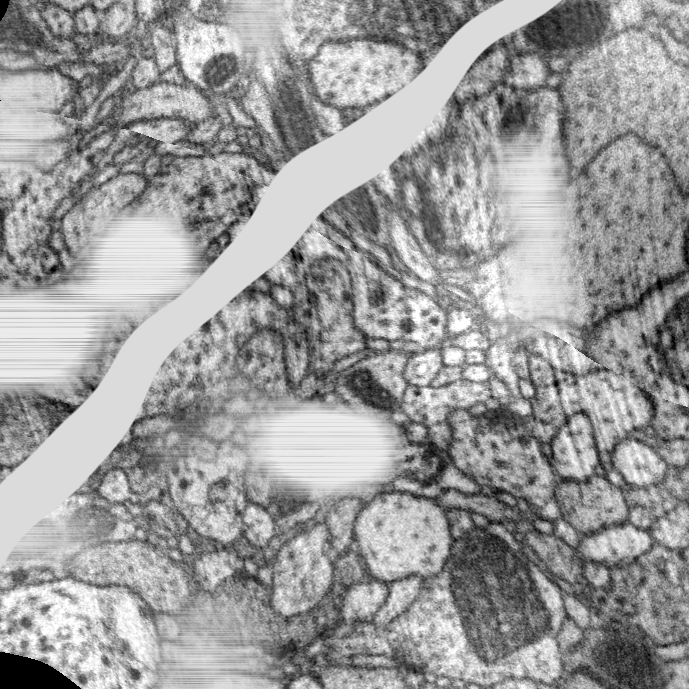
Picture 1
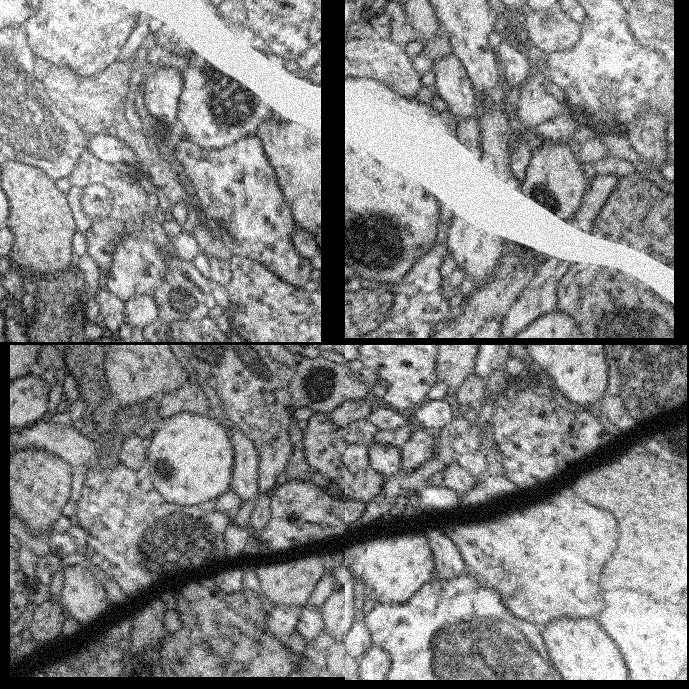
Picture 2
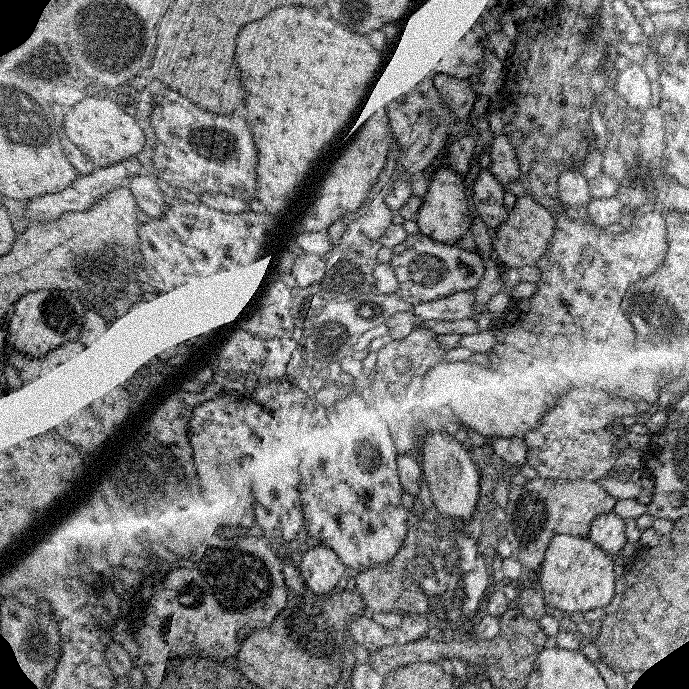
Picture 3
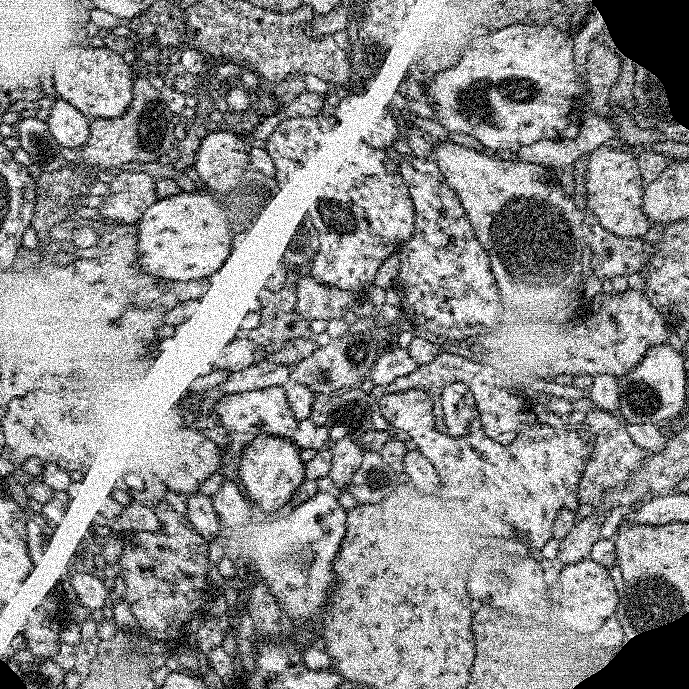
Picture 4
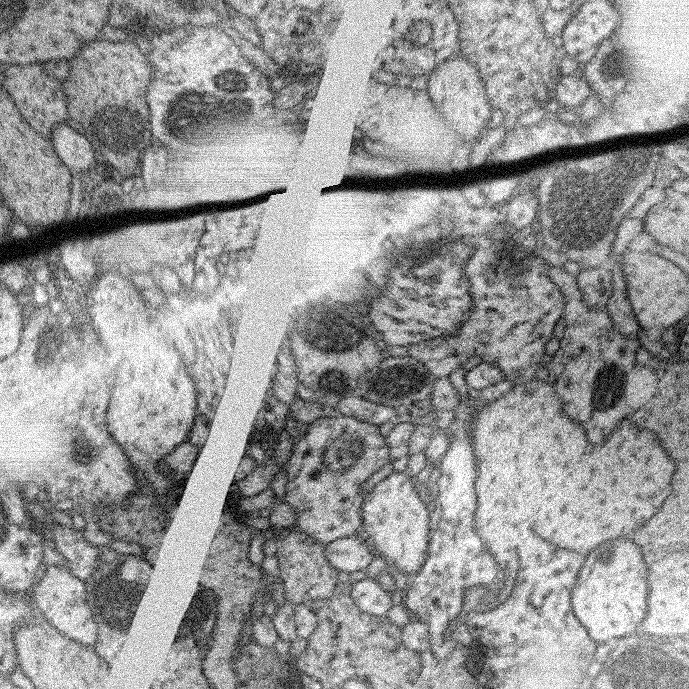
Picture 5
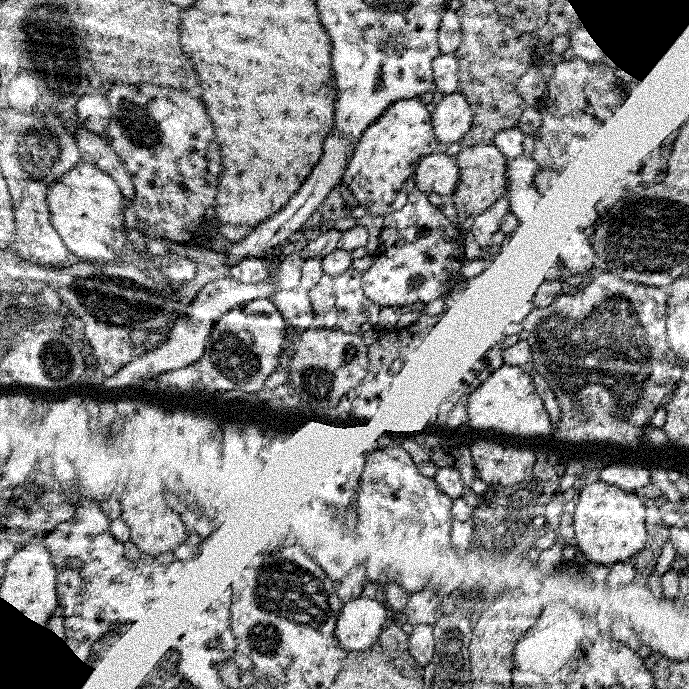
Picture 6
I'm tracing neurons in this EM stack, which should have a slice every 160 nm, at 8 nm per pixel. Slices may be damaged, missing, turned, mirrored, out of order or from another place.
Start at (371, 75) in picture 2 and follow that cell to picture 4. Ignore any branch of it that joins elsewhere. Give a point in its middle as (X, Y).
(614, 190)

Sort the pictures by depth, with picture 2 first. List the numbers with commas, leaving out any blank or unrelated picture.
2, 1, 6, 5, 3, 4

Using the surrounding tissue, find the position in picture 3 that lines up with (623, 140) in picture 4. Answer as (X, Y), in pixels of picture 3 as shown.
(78, 571)

